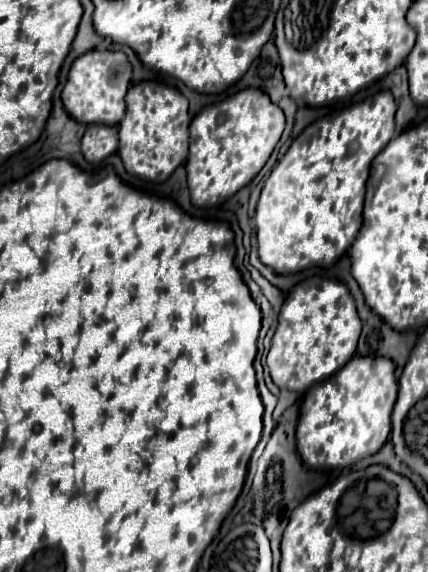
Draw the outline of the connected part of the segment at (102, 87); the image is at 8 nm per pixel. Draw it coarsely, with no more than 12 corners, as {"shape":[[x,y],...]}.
{"shape":[[86,51],[62,91],[80,123],[118,125],[132,65]]}

